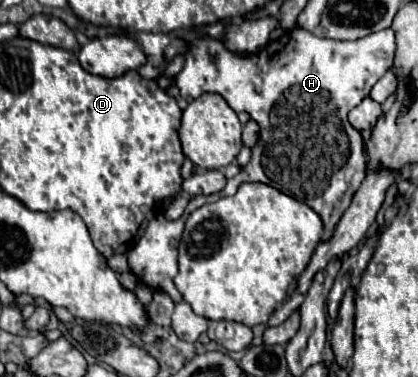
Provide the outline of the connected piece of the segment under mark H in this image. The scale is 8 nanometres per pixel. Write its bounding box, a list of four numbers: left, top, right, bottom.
[175,27,395,241]

